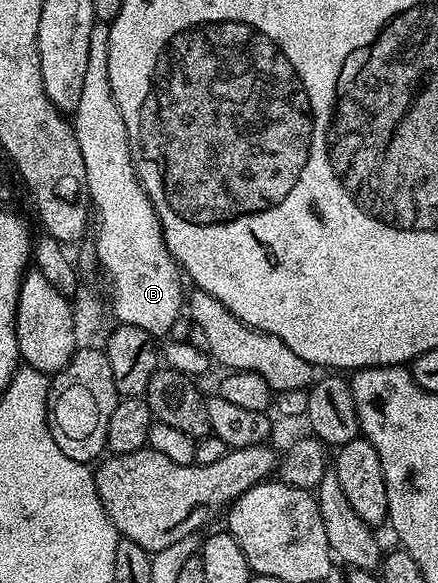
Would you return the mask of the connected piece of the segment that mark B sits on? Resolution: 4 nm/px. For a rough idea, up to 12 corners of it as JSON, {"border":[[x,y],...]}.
{"border":[[90,33],[73,115],[95,261],[122,325],[170,335],[184,279]]}

